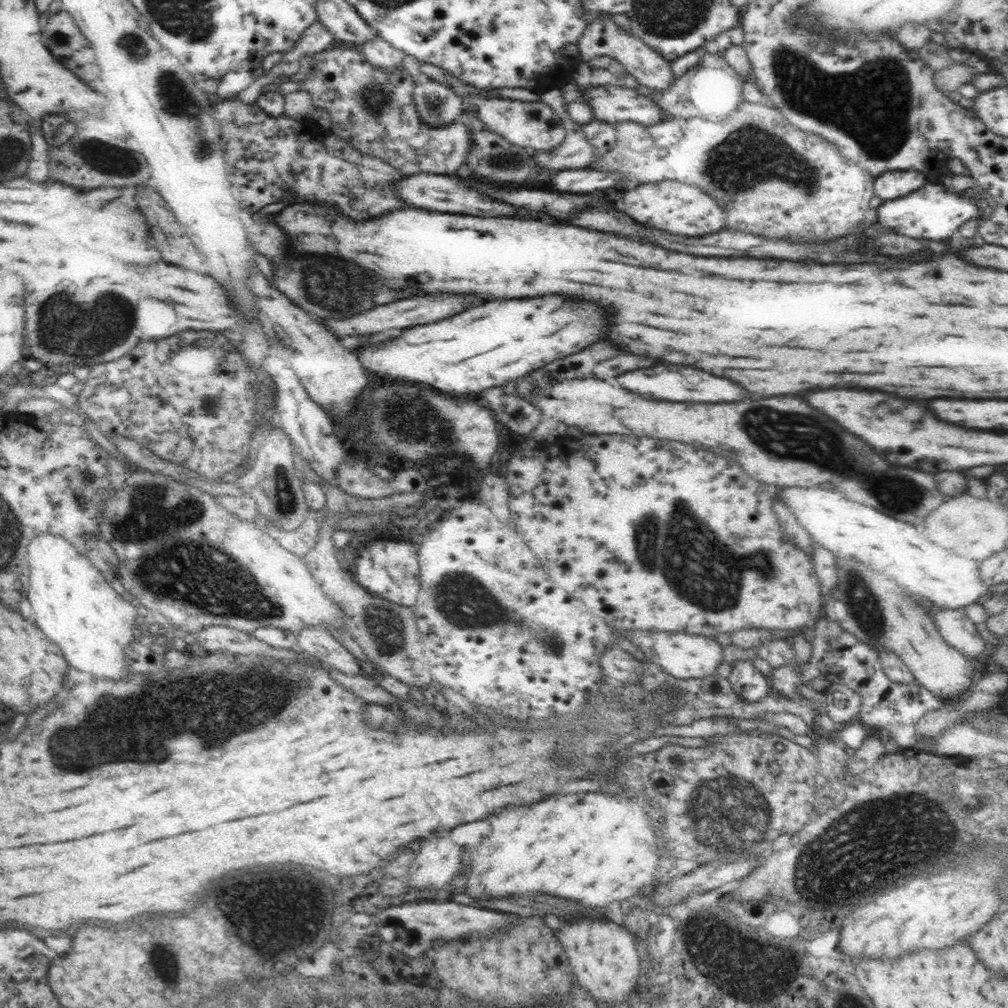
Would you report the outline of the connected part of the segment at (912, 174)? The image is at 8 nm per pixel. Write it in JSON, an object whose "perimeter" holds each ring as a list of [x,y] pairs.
{"perimeter":[[[912,169],[908,172],[886,172],[884,178],[880,176],[874,180],[877,202],[907,196],[910,192],[922,188],[926,184],[926,178],[926,174]]]}

